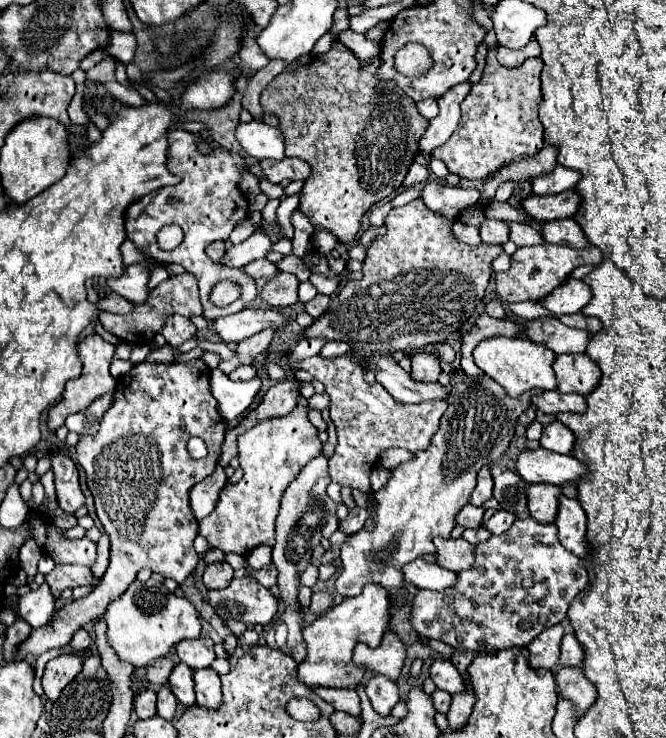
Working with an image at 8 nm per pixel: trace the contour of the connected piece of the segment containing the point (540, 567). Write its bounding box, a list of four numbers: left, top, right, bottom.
[411,518,587,650]

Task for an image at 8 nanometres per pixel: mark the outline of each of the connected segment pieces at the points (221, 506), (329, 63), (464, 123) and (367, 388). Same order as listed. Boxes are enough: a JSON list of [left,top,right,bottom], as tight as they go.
[[199,404,323,554],[261,40,429,244],[431,48,545,180],[293,352,447,492]]

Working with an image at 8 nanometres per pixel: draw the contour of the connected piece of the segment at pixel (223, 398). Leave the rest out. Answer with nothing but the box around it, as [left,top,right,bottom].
[211,368,261,420]

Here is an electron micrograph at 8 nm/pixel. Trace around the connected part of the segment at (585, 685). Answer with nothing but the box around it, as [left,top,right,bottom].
[555,668,597,716]

